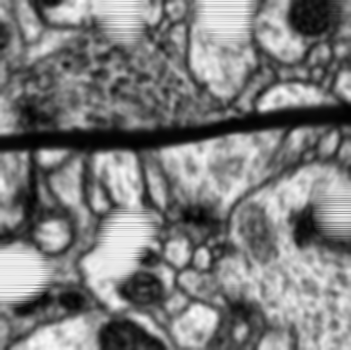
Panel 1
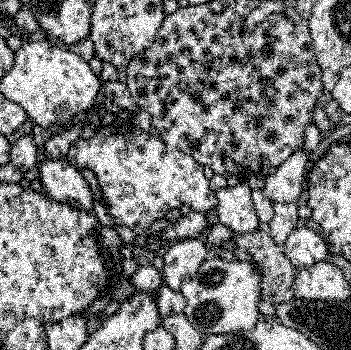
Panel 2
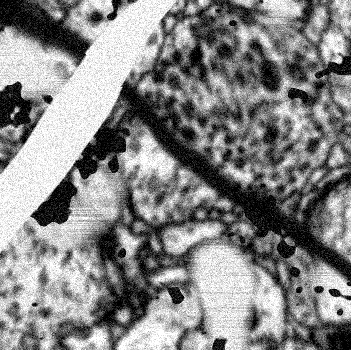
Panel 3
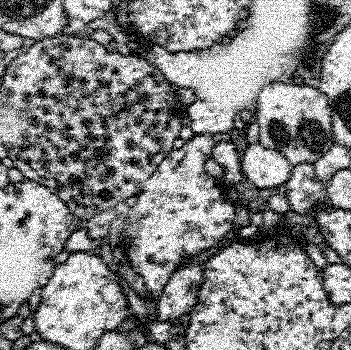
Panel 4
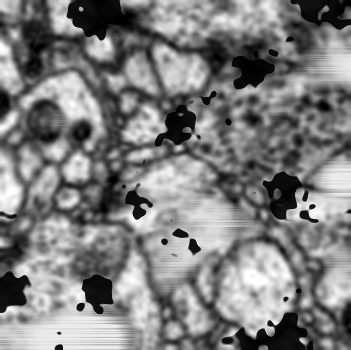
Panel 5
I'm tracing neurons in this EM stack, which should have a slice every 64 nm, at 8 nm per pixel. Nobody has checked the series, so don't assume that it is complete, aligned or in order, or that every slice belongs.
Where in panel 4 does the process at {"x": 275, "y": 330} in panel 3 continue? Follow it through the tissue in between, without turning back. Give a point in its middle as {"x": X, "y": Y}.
{"x": 297, "y": 118}

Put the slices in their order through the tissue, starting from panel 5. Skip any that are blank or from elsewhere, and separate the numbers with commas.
5, 1, 4, 2, 3

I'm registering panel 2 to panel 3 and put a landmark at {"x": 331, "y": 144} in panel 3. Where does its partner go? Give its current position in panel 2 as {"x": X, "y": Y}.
{"x": 318, "y": 110}

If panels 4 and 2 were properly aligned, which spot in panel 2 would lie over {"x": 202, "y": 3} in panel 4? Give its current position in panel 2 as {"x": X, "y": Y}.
{"x": 350, "y": 201}

